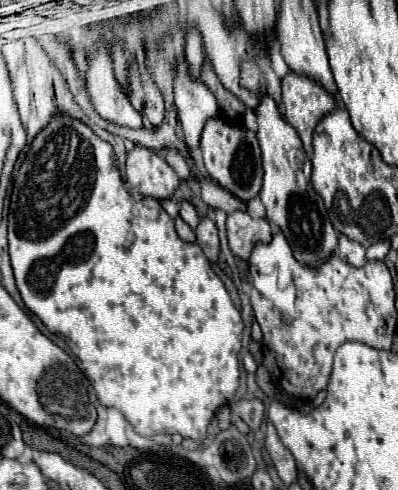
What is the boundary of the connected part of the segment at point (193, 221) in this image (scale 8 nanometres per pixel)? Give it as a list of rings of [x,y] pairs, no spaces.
[[[182,201],[182,203],[180,203],[180,217],[182,217],[192,229],[196,229],[196,225],[198,225],[198,213],[196,213],[196,209],[194,209],[192,203],[188,203],[188,201]]]

